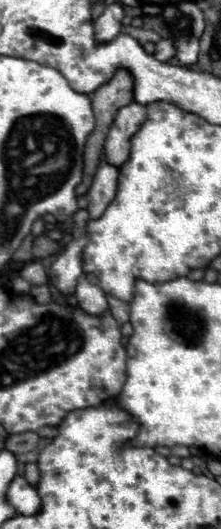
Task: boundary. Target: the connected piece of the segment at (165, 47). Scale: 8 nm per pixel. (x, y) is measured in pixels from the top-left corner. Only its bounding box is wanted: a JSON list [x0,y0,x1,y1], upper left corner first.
[154,39,176,61]

